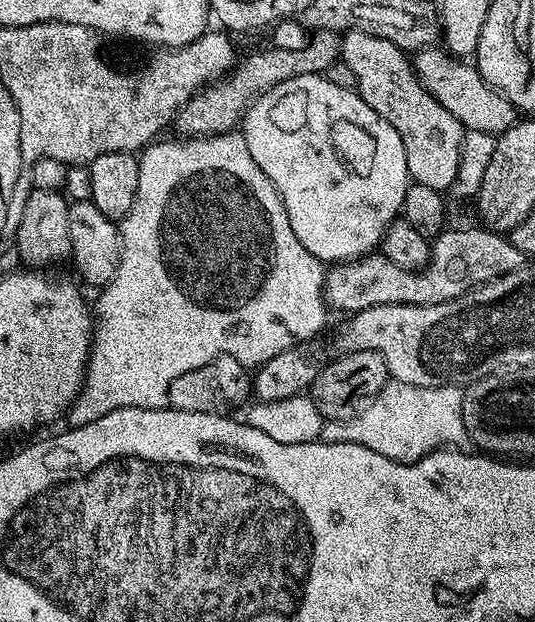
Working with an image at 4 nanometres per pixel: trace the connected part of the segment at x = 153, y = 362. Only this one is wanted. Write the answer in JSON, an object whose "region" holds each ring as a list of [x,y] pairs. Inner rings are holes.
{"region":[[[240,130],[231,132],[223,132],[217,136],[193,136],[191,138],[175,138],[176,140],[157,139],[155,142],[147,145],[139,153],[140,169],[138,170],[138,194],[134,198],[134,206],[130,206],[130,214],[126,214],[122,223],[119,225],[120,230],[120,261],[118,262],[118,274],[114,274],[114,278],[105,288],[99,289],[100,296],[94,300],[94,331],[92,333],[92,350],[88,358],[88,371],[84,378],[84,388],[76,398],[76,403],[70,409],[71,423],[73,425],[89,424],[98,418],[102,418],[102,414],[111,412],[113,408],[166,408],[169,407],[168,391],[170,390],[170,382],[174,382],[174,378],[179,378],[181,374],[186,374],[186,370],[198,370],[198,366],[206,366],[208,360],[213,360],[219,356],[229,356],[238,362],[242,362],[246,366],[259,366],[265,364],[270,358],[274,358],[278,354],[282,354],[286,347],[284,339],[289,336],[289,341],[304,342],[300,340],[308,340],[320,327],[324,324],[324,308],[326,309],[326,301],[324,298],[324,278],[326,275],[325,265],[318,259],[314,258],[314,254],[310,254],[310,250],[306,250],[306,246],[302,246],[302,242],[298,242],[298,238],[294,234],[294,230],[290,230],[290,218],[286,214],[286,206],[282,202],[280,192],[274,186],[274,182],[270,182],[270,178],[266,178],[266,174],[262,174],[262,170],[258,166],[258,162],[254,162],[254,158],[250,154],[250,146],[246,146],[244,141],[244,133]]]}

